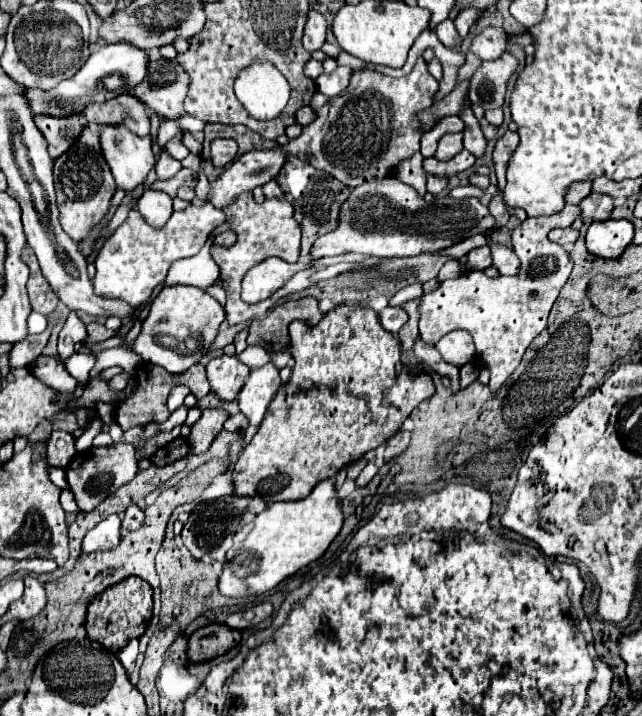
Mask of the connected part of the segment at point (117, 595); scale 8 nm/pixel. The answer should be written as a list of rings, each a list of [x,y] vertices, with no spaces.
[[[129,577],[127,581],[121,581],[117,585],[107,587],[103,593],[99,593],[89,603],[87,617],[85,617],[85,631],[91,641],[99,641],[103,647],[117,653],[131,639],[141,637],[145,633],[151,615],[153,615],[153,589],[151,589],[151,585],[139,577]]]

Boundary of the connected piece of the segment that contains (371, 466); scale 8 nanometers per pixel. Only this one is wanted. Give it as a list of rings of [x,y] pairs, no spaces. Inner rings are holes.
[[[369,461],[369,463],[367,463],[367,467],[365,467],[365,469],[359,473],[359,477],[355,479],[355,485],[357,485],[357,487],[365,487],[365,485],[373,479],[373,475],[375,475],[375,473],[377,473],[377,467],[375,467],[375,463],[373,463],[373,461]]]

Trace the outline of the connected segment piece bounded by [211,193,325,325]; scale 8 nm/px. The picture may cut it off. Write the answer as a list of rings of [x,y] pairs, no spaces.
[[[251,193],[241,195],[235,201],[233,207],[225,207],[225,215],[227,215],[227,223],[231,225],[231,231],[237,233],[237,243],[229,249],[213,247],[211,255],[213,255],[215,263],[221,269],[223,289],[227,293],[227,305],[225,305],[225,317],[227,319],[225,321],[229,325],[237,325],[237,323],[243,323],[243,321],[253,321],[255,317],[263,317],[271,307],[278,304],[280,299],[308,288],[312,284],[311,275],[325,268],[316,267],[315,269],[310,268],[299,271],[281,289],[266,300],[256,304],[245,303],[239,295],[239,289],[241,289],[241,281],[243,281],[243,275],[247,273],[247,269],[251,269],[253,265],[261,263],[267,257],[278,257],[289,263],[296,263],[300,257],[301,227],[293,219],[291,203],[287,203],[287,199],[265,199],[265,203],[257,205],[253,201]]]

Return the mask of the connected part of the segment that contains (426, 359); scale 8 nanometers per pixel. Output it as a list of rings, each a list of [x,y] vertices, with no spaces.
[[[418,337],[414,344],[414,355],[417,362],[425,369],[437,371],[437,374],[441,377],[451,377],[453,389],[455,389],[455,391],[459,389],[459,369],[453,367],[453,365],[449,365],[449,363],[445,363],[435,346],[426,344]]]

